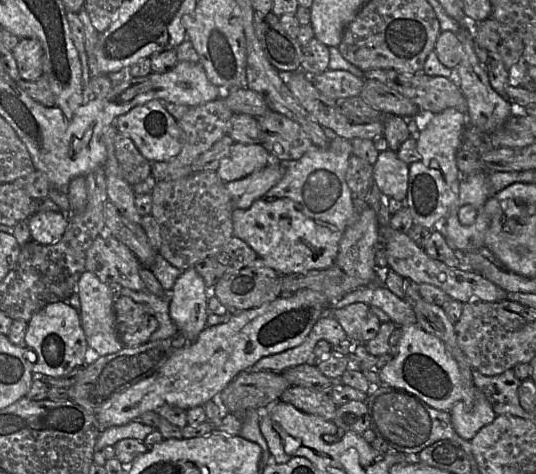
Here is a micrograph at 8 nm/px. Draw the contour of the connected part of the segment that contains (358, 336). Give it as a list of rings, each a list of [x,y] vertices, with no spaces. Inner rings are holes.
[[[352,303],[338,309],[330,306],[327,313],[334,316],[354,344],[365,345],[379,332],[381,322],[365,303]]]

